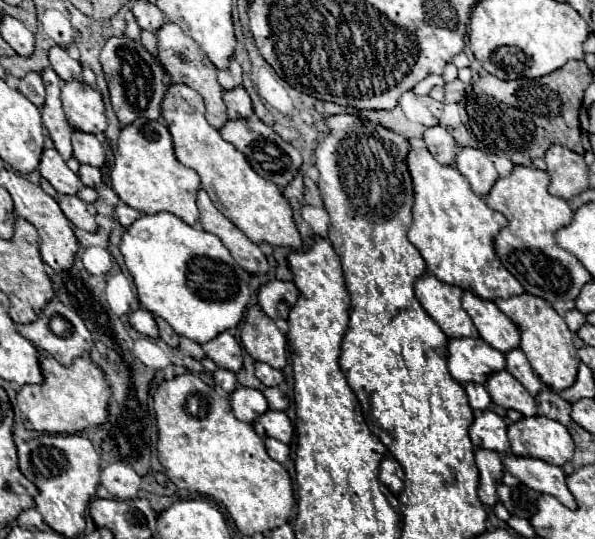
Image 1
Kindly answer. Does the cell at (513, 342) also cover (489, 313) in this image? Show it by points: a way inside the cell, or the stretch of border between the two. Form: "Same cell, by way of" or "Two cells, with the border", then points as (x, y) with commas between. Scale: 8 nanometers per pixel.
Same cell, by way of (501, 328)

